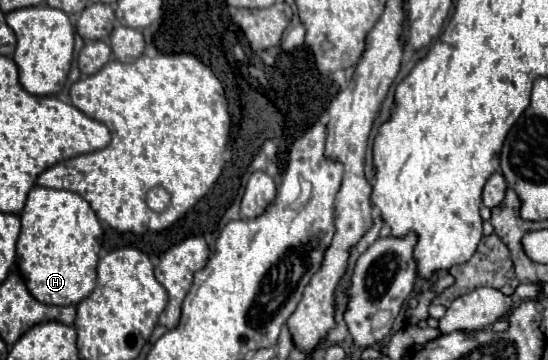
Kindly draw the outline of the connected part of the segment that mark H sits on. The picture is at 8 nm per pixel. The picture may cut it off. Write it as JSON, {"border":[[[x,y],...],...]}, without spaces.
{"border":[[[34,186],[28,192],[28,200],[20,214],[20,220],[22,220],[22,230],[16,242],[16,260],[28,292],[42,304],[56,304],[56,306],[74,304],[76,306],[80,300],[84,300],[92,292],[96,284],[96,264],[98,264],[96,252],[100,250],[100,244],[102,244],[102,226],[94,210],[76,192]]]}

